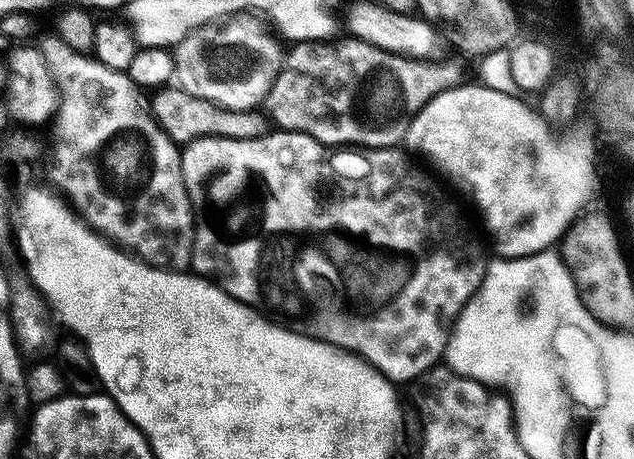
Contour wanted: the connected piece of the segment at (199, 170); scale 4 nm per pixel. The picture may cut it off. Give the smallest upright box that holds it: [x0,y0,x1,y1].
[181,131,487,383]

